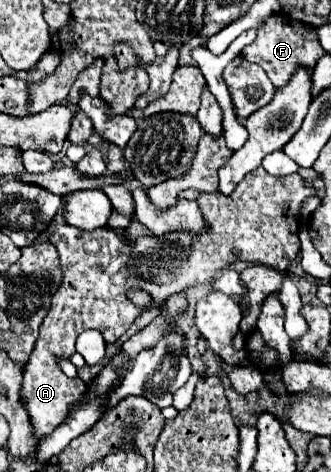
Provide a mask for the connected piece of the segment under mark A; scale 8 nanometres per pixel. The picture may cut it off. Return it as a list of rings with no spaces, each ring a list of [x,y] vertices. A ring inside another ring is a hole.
[[[259,167],[255,173],[247,173],[231,197],[201,193],[197,203],[209,229],[199,237],[169,233],[165,237],[139,237],[137,243],[129,241],[123,245],[123,235],[105,227],[95,231],[81,231],[71,225],[55,227],[49,241],[61,255],[65,277],[39,327],[39,337],[25,365],[21,387],[21,403],[31,417],[33,435],[45,437],[53,433],[67,417],[69,407],[75,405],[87,389],[81,379],[69,379],[55,363],[55,357],[69,359],[75,353],[77,335],[87,329],[99,329],[107,344],[117,343],[123,331],[141,315],[135,313],[135,305],[127,301],[127,289],[147,289],[147,293],[155,297],[157,309],[171,293],[197,283],[209,283],[217,273],[237,261],[259,261],[283,273],[289,261],[299,253],[299,207],[303,199],[311,195],[315,195],[315,189],[307,189],[297,173],[271,177]]]

